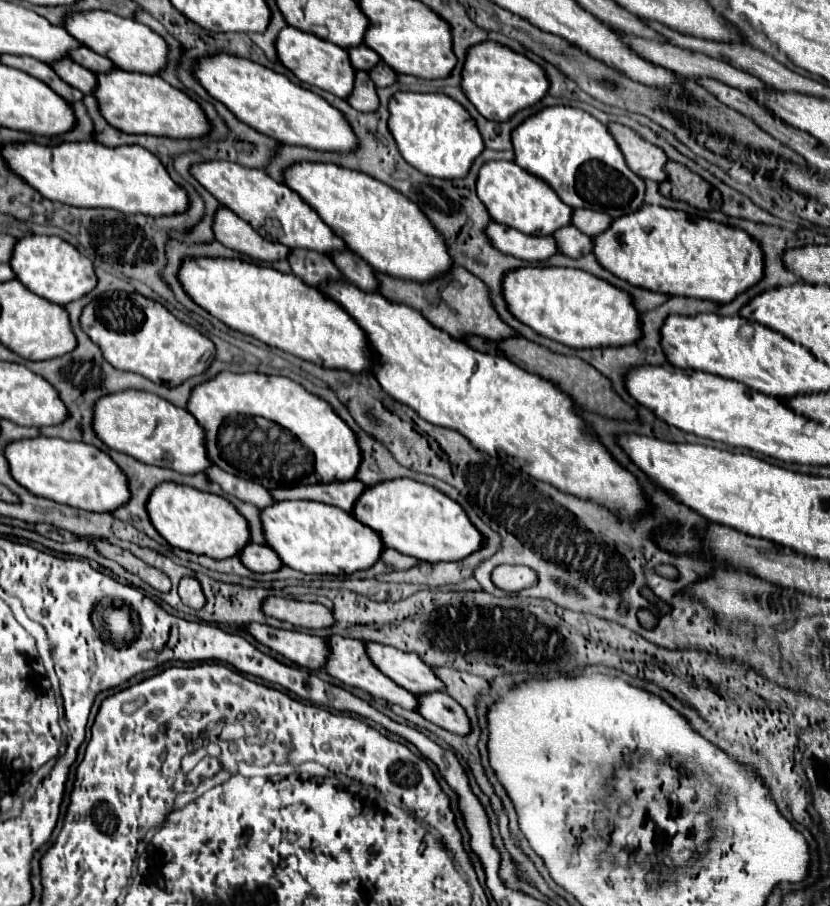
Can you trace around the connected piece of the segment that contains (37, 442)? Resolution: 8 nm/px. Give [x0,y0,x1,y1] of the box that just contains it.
[4,436,130,512]

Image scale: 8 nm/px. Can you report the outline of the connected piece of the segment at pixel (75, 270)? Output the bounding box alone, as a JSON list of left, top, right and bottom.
[10,236,96,304]

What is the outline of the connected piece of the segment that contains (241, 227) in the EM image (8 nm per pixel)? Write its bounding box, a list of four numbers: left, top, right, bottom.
[212,208,288,260]

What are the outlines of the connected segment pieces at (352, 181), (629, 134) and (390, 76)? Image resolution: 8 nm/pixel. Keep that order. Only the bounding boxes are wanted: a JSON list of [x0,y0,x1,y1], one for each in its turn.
[[284,162,452,282],[608,124,666,182],[368,62,396,88]]

